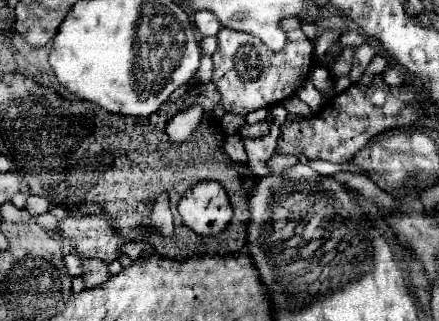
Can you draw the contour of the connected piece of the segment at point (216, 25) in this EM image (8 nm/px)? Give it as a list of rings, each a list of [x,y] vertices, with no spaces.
[[[198,11],[194,15],[194,25],[196,29],[206,37],[206,35],[218,35],[218,31],[222,29],[220,21],[216,19],[216,15],[212,15],[210,11]]]

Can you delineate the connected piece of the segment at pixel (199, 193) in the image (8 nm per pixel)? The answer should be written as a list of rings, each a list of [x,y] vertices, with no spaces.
[[[200,181],[182,193],[178,213],[192,231],[218,235],[232,221],[232,207],[226,189],[218,181]]]

